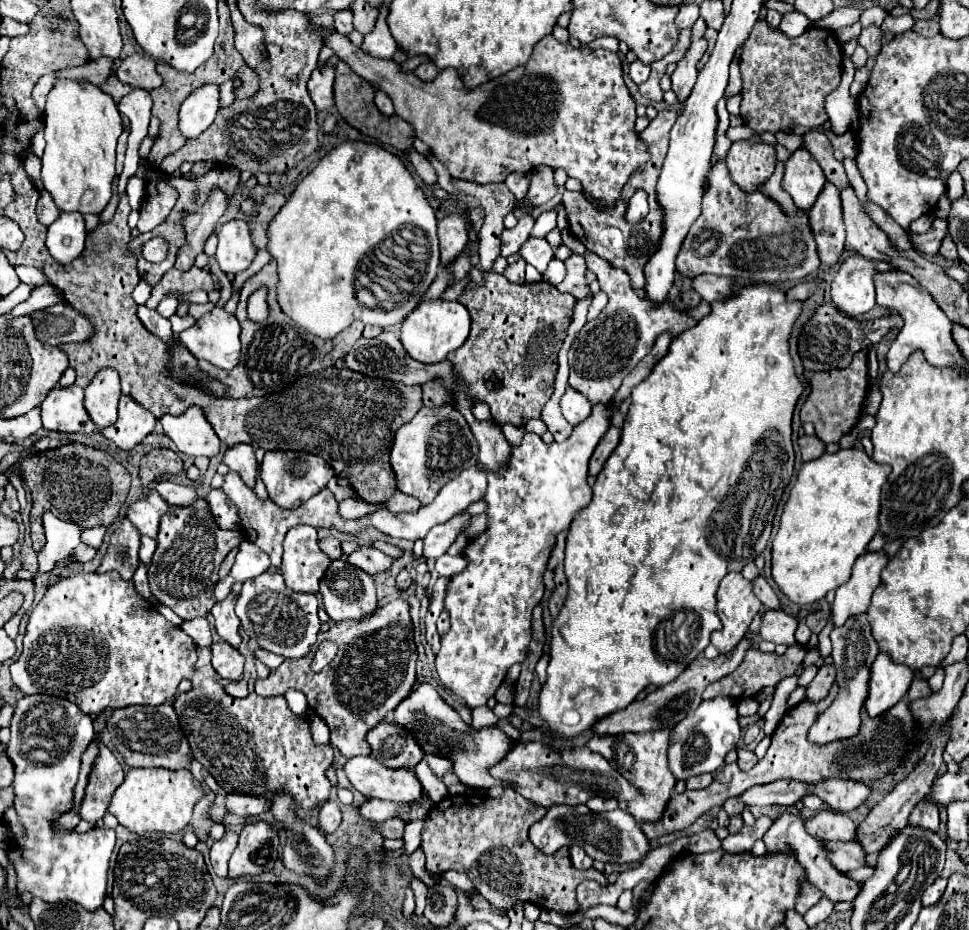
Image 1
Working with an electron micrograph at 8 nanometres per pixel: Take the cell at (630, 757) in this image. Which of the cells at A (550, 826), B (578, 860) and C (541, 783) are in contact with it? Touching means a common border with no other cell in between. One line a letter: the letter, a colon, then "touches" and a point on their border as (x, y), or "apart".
A: touches (633, 816)
B: apart
C: touches (616, 770)

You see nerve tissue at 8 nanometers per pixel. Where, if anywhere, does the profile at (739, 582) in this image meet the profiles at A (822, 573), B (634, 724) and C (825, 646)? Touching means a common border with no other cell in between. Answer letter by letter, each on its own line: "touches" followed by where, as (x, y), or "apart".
A: apart
B: touches (735, 645)
C: apart

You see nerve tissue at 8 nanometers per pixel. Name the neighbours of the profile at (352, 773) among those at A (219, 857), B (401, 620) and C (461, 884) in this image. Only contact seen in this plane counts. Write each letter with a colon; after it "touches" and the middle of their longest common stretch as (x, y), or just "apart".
A: apart
B: touches (359, 754)
C: apart

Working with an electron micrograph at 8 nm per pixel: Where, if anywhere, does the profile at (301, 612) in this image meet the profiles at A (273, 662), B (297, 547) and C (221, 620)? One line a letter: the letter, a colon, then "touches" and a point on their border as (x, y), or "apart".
A: touches (273, 653)
B: touches (293, 589)
C: touches (235, 606)

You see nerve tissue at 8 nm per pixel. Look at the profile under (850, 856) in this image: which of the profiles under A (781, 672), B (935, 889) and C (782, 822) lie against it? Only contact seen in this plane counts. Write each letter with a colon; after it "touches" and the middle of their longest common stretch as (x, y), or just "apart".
A: apart
B: apart
C: touches (831, 861)

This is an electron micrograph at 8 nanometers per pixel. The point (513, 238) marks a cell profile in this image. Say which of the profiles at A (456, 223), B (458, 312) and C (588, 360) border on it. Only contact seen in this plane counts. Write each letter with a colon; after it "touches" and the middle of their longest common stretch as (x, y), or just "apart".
A: apart
B: apart
C: apart

